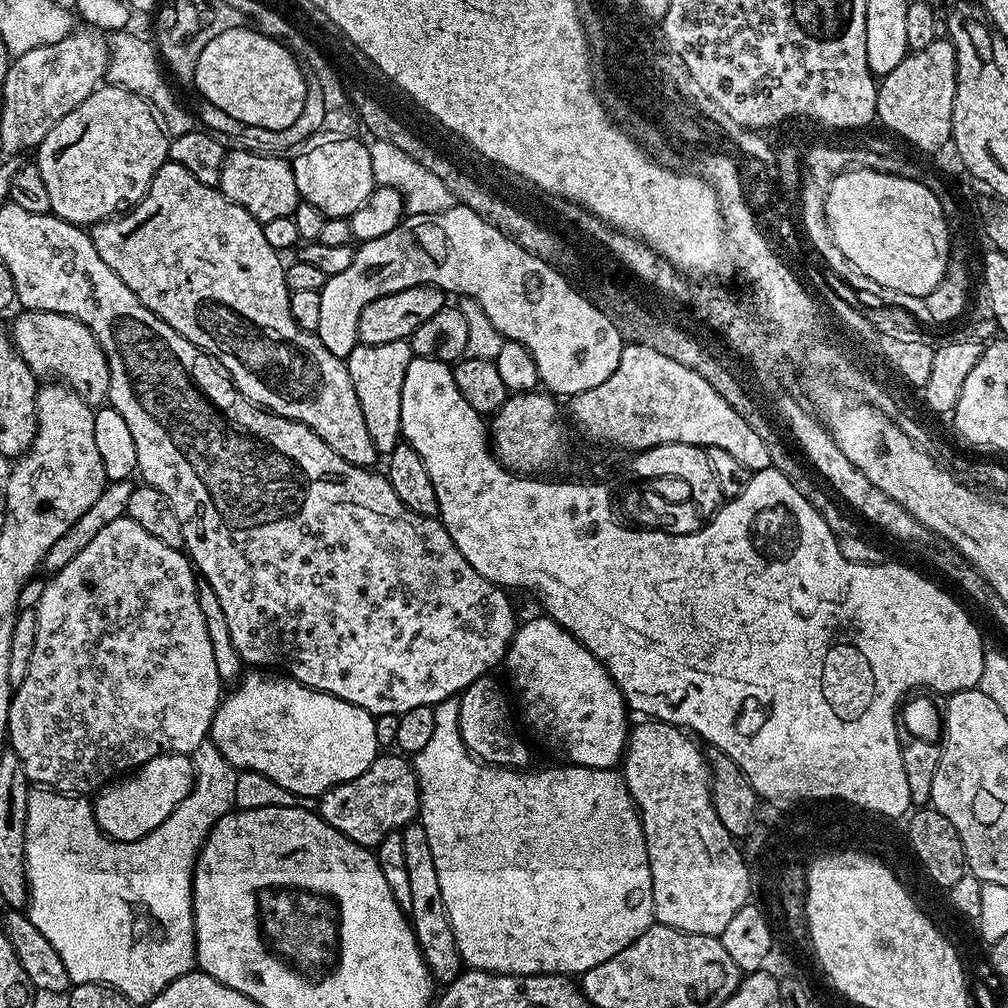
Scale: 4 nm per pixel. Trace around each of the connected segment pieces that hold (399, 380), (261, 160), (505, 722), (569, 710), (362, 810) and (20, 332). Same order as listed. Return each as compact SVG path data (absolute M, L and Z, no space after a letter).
M395 340L381 344L357 343L346 358L348 373L354 386L354 394L358 394L358 406L362 406L362 418L366 422L366 431L370 434L370 442L374 442L377 453L387 454L394 450L396 444L401 443L400 423L402 422L402 390L404 383L410 378L408 367L414 363L412 345L408 340Z
M229 151L224 157L218 187L223 196L242 206L261 224L270 222L270 218L291 216L297 204L301 203L291 163L287 159L279 160L276 156L263 156L260 152Z
M489 674L478 678L469 688L459 693L458 730L462 734L462 742L476 759L483 760L486 764L497 768L527 769L531 765L528 763L532 760L532 752L516 729L509 693L500 689L500 684L494 677Z
M539 615L525 624L523 621L517 627L502 661L503 667L508 667L508 676L512 679L511 691L515 703L518 708L520 703L524 720L536 731L537 738L546 747L553 748L558 755L565 756L563 759L567 763L587 768L616 768L623 761L630 731L630 709L624 702L624 696L618 690L614 678L610 678L606 666L602 666L602 662L598 662L598 658L594 658L594 654L590 654L590 650L586 650L578 638L574 638L574 634L558 626L551 616Z
M400 754L395 755L377 755L371 766L362 774L358 774L358 778L354 778L350 782L342 782L338 786L326 790L318 798L318 804L320 804L318 815L327 824L334 826L334 830L338 830L346 838L350 838L354 843L360 844L364 848L375 849L376 845L381 844L390 833L400 832L419 817L420 787L416 771L412 769L411 759Z
M57 312L19 313L21 316L10 327L12 341L20 357L30 366L37 378L51 378L63 382L93 406L100 406L108 399L110 370L108 359L94 334L82 322Z

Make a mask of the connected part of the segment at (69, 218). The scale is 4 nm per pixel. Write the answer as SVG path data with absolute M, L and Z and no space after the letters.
M105 83L95 88L46 138L42 138L39 148L34 152L34 163L42 170L46 181L46 191L50 193L51 215L71 224L91 226L102 220L111 220L133 208L147 194L154 174L168 160L170 136L158 119L152 105L130 90L116 88Z

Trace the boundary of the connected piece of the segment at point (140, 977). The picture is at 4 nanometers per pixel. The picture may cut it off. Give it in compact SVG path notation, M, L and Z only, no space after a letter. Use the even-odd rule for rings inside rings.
M211 739L204 740L190 753L192 757L192 770L196 774L196 781L192 784L190 794L174 810L172 819L164 823L162 828L155 828L150 834L143 836L141 840L126 842L125 840L111 840L98 826L98 822L92 813L92 805L87 799L77 798L72 794L65 794L55 790L49 790L43 786L36 786L29 791L28 805L26 806L26 874L28 875L28 906L26 915L42 930L42 935L50 941L50 946L58 950L58 958L66 965L73 985L77 984L108 984L116 988L126 998L130 998L133 1005L147 1006L151 1000L170 982L182 978L187 972L197 967L196 962L196 923L192 913L192 871L196 869L196 859L200 853L200 847L206 842L206 838L212 832L213 823L220 819L221 815L233 811L237 807L235 802L235 780L238 769L226 758L222 758L222 750L212 743Z

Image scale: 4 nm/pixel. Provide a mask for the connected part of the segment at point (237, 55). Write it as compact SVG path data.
M252 26L231 28L217 36L209 35L198 54L194 88L201 92L199 95L203 100L218 106L218 110L225 114L230 114L230 118L234 118L240 125L248 127L249 124L252 128L265 128L268 132L282 134L286 126L294 126L298 114L302 114L308 93L305 69L301 61L297 57L296 61L292 56L295 56L293 49L287 44Z

